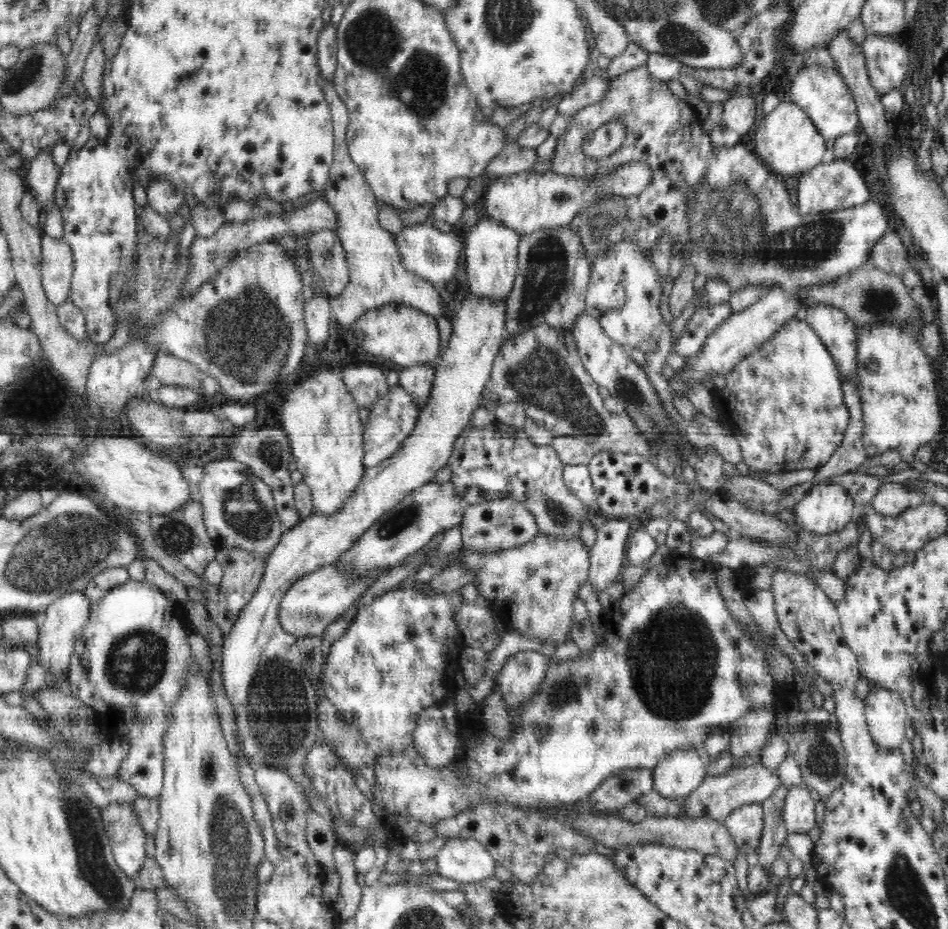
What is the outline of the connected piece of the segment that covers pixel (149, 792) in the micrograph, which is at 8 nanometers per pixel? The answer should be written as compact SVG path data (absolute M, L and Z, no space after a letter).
M146 580L142 582L124 582L110 590L102 600L91 604L89 622L83 630L82 638L76 642L74 654L70 656L67 674L67 691L76 699L91 706L96 716L103 711L118 715L117 735L130 743L128 756L122 760L115 776L127 782L138 791L140 797L159 797L163 785L164 753L162 739L166 731L166 722L170 718L170 707L177 699L185 682L189 679L189 668L193 662L191 646L184 632L184 624L174 616L174 602L156 586Z

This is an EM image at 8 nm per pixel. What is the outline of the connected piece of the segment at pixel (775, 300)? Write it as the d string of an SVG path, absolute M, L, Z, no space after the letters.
M770 287L760 294L756 303L742 312L732 313L722 321L706 339L705 345L686 360L686 367L669 382L670 394L685 399L688 389L703 385L704 379L711 374L725 375L725 387L715 393L717 419L738 439L744 463L755 473L819 469L828 462L835 448L838 448L849 421L840 371L816 331L808 322L798 319L798 310L800 301L797 295L789 294L782 287Z

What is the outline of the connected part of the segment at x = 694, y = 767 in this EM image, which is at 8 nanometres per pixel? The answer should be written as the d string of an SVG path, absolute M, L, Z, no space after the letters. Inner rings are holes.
M678 749L661 758L652 774L654 789L666 798L680 800L707 777L706 762L698 749Z

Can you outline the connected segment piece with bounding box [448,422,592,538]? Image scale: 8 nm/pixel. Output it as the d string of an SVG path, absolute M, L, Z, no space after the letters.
M502 422L486 425L483 432L464 432L448 464L451 465L450 481L465 504L513 498L534 515L541 534L579 538L582 522L588 519L592 510L566 487L562 474L566 464L559 459L552 445L534 444L523 429Z

